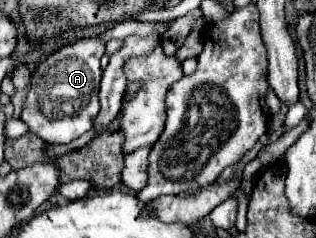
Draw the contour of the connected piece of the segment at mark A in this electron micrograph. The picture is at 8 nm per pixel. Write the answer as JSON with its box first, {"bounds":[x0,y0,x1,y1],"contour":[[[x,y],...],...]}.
{"bounds":[22,36,106,144],"contour":[[[98,36],[78,40],[48,56],[32,74],[30,90],[22,106],[22,122],[48,144],[70,144],[84,132],[92,130],[94,116],[100,112],[100,58],[106,42]]]}

